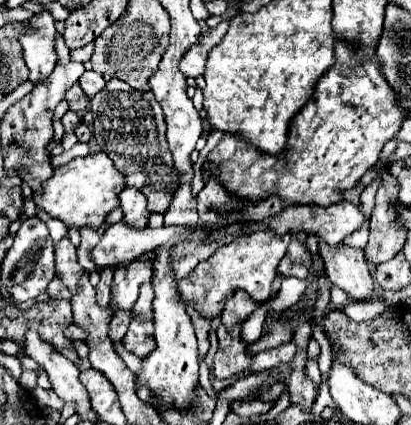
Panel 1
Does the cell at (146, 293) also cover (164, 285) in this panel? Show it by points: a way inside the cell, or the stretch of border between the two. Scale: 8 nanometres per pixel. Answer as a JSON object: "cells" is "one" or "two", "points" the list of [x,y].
{"cells":"two","points":[[142,359],[147,357],[147,355],[150,355],[157,348],[157,342],[155,341],[155,323],[153,311],[155,290],[152,282]]}

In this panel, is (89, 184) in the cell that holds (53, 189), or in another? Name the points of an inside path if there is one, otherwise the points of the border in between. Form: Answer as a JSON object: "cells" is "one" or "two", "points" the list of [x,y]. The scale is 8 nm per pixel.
{"cells":"one","points":[[71,182]]}

